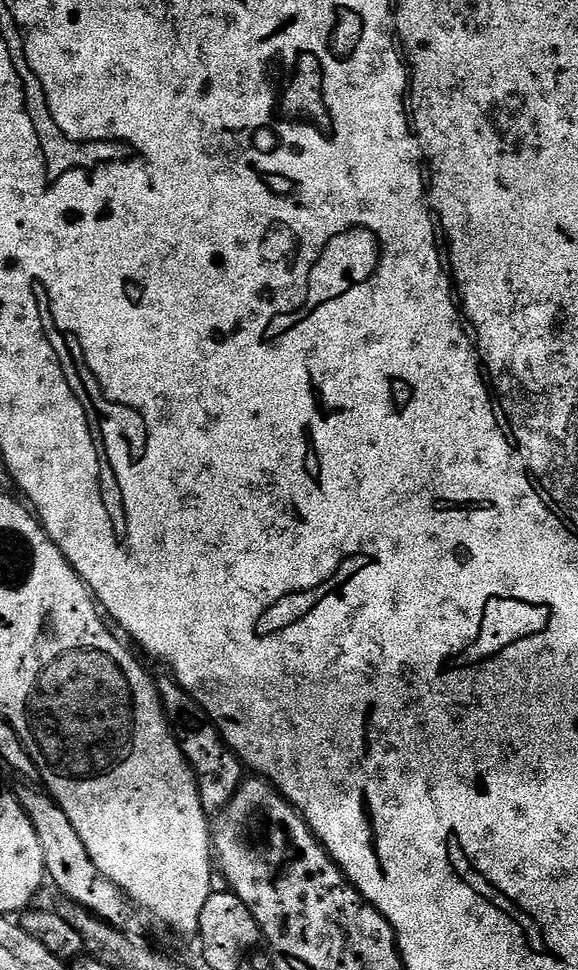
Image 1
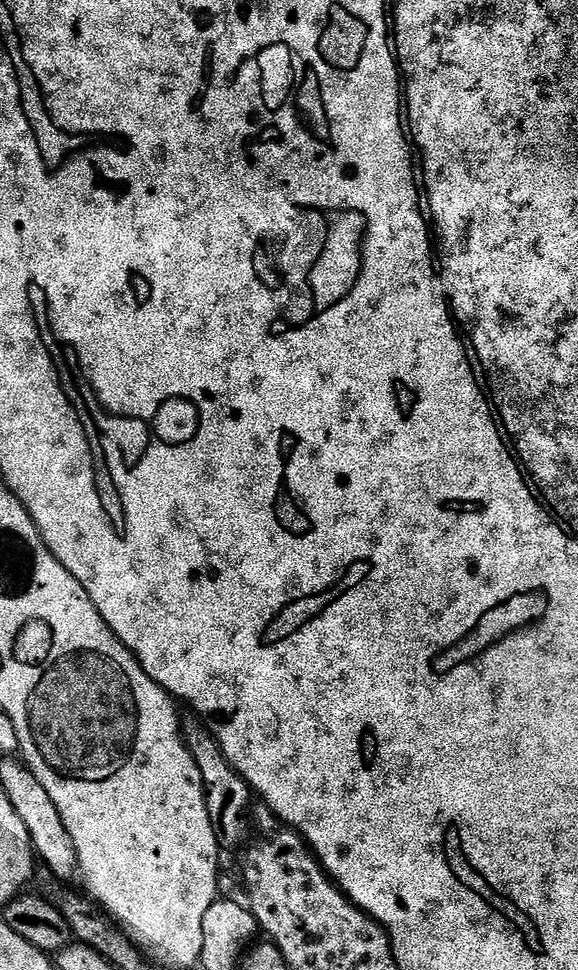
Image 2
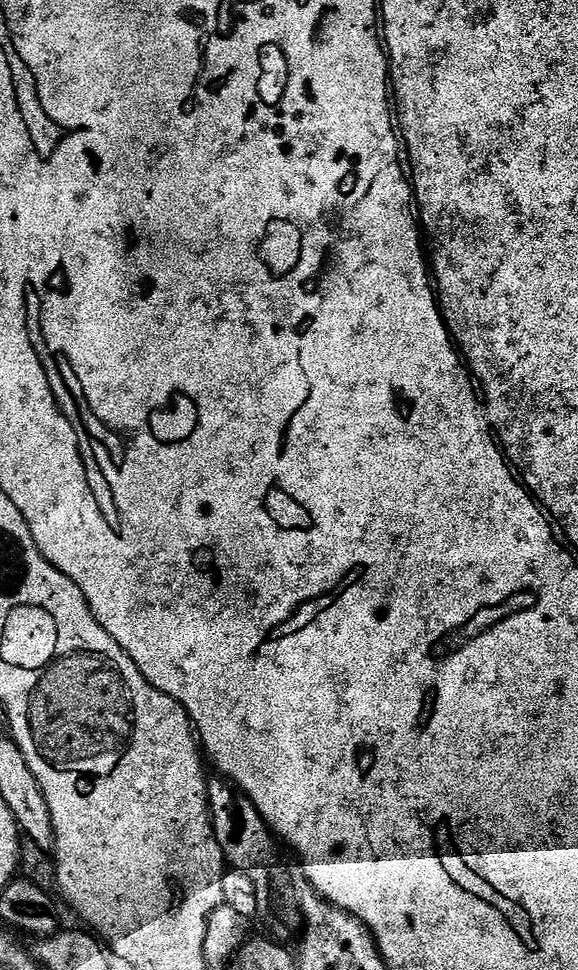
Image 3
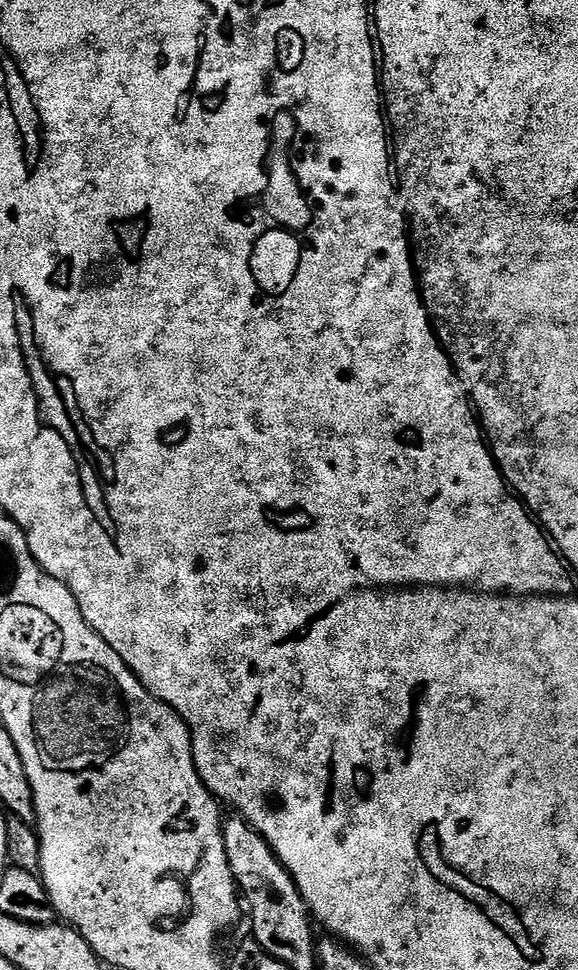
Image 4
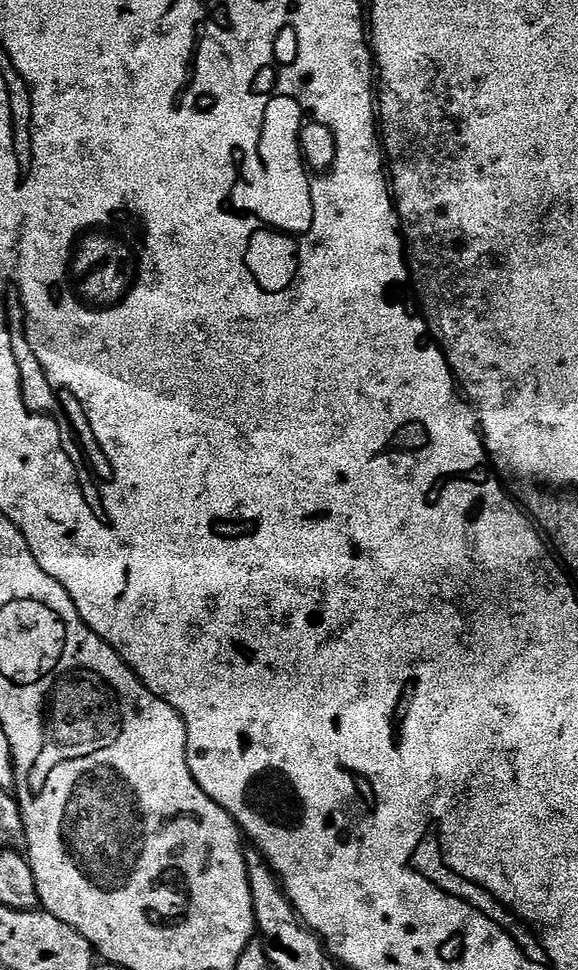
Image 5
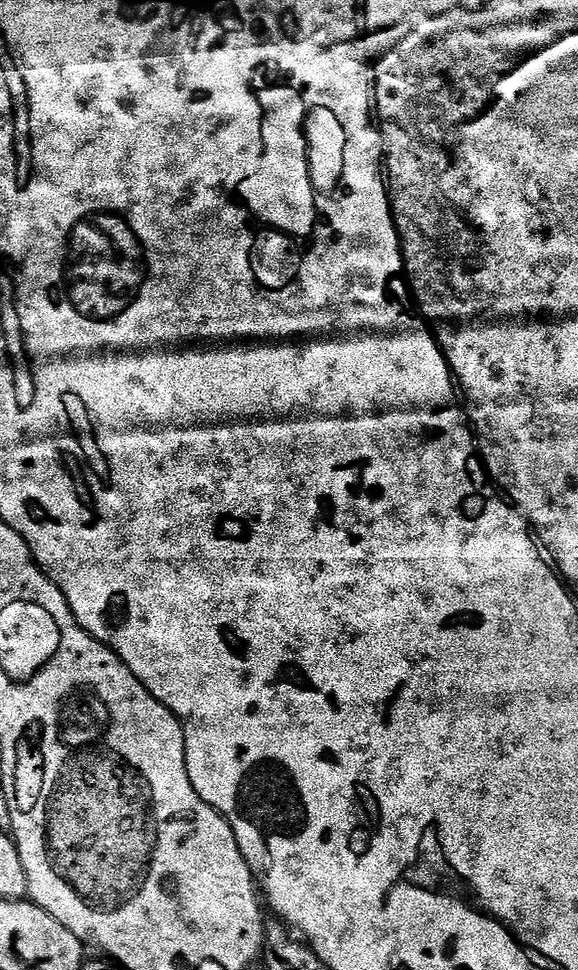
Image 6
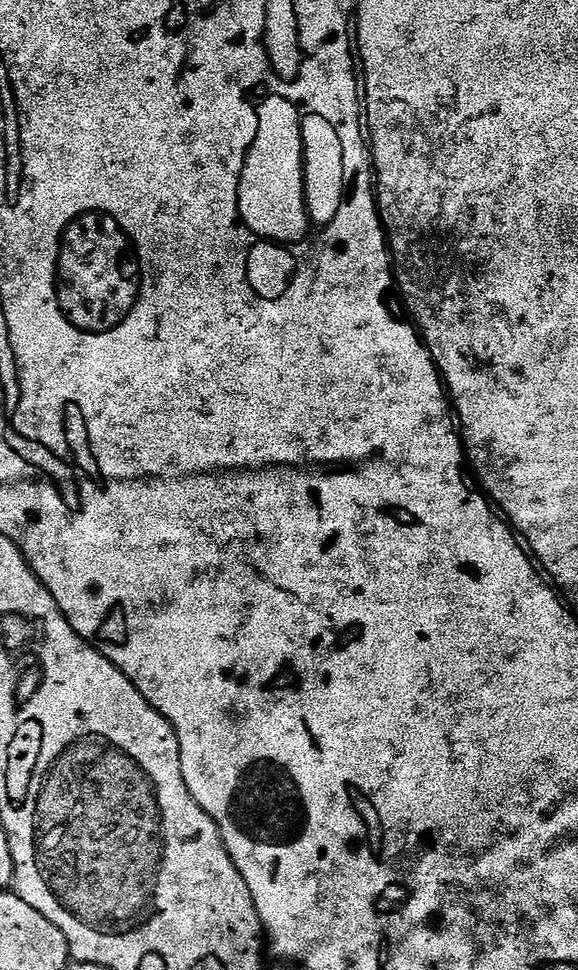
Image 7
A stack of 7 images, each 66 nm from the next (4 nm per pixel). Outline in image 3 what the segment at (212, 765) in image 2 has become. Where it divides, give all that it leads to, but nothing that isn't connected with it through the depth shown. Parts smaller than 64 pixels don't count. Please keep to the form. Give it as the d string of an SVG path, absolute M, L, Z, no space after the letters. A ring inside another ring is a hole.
M224 778L208 780L208 813L212 815L212 829L218 838L225 861L240 872L248 875L256 887L256 904L260 908L272 908L276 900L272 895L284 888L284 876L276 865L276 844L274 833L268 823L258 814L254 802L245 796L235 784Z

